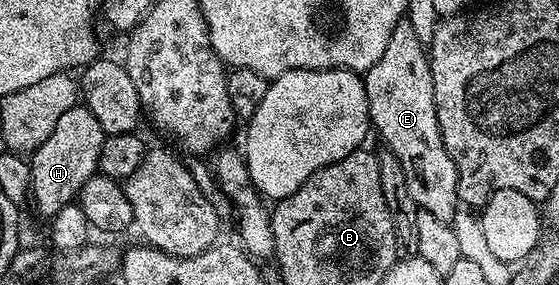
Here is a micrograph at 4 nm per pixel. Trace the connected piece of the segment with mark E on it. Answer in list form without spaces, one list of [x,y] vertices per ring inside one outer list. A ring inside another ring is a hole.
[[[403,20],[396,24],[396,28],[392,32],[392,36],[388,36],[388,44],[384,48],[384,56],[380,60],[376,60],[376,64],[372,64],[370,70],[365,71],[364,81],[366,84],[366,99],[368,100],[368,112],[370,113],[370,125],[378,134],[387,142],[389,153],[396,155],[400,160],[400,168],[404,168],[404,180],[408,180],[408,192],[412,192],[412,200],[418,206],[419,210],[424,212],[432,212],[432,215],[444,222],[453,223],[454,217],[460,209],[458,200],[458,173],[456,172],[456,164],[452,160],[452,156],[448,156],[448,152],[444,148],[444,140],[440,136],[440,124],[436,116],[436,100],[434,99],[434,89],[432,88],[432,72],[430,71],[430,55],[427,47],[422,44],[419,36],[412,30],[412,24]]]

